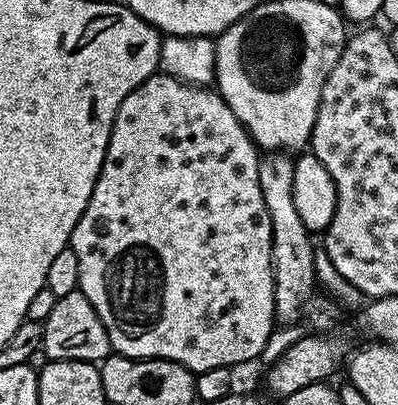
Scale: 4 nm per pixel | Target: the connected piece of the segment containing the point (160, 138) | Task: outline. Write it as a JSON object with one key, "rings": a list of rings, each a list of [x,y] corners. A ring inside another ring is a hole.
{"rings":[[[155,74],[140,82],[140,86],[136,86],[136,90],[120,102],[92,198],[88,198],[88,206],[80,222],[76,222],[69,243],[80,261],[78,287],[88,302],[92,302],[96,314],[100,314],[108,330],[110,347],[117,355],[131,356],[133,360],[171,360],[183,364],[195,374],[217,367],[233,369],[234,364],[246,364],[261,355],[276,327],[276,321],[274,268],[271,266],[272,222],[268,218],[268,206],[264,206],[264,198],[260,194],[259,159],[259,149],[249,132],[238,121],[236,114],[232,114],[228,102],[224,102],[224,98],[209,87],[187,84],[175,76]]]}

